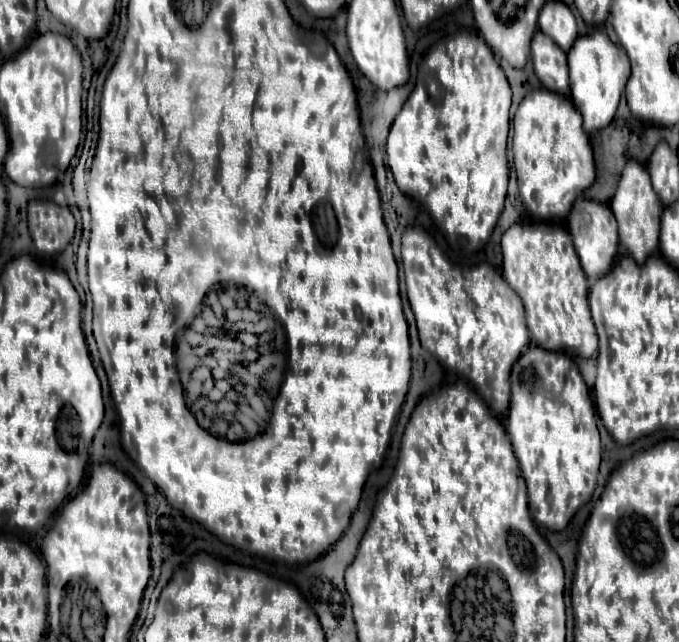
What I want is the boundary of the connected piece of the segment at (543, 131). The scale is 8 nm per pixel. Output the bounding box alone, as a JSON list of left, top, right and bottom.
[513,90,595,222]

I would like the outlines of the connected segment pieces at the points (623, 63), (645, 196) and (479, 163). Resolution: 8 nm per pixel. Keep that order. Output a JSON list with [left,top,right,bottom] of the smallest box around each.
[[567,28,629,134],[611,160,663,264],[387,32,511,248]]

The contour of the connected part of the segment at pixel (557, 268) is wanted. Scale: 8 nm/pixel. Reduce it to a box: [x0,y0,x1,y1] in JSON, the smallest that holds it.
[501,222,597,358]

